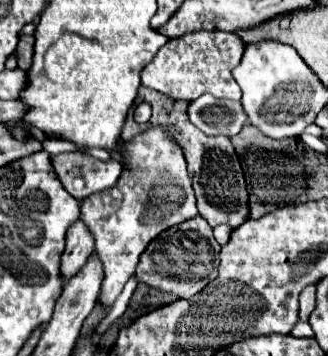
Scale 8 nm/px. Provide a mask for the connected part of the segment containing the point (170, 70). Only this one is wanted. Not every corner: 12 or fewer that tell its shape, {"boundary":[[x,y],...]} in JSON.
{"boundary":[[237,33],[169,39],[141,83],[175,99],[241,99]]}

